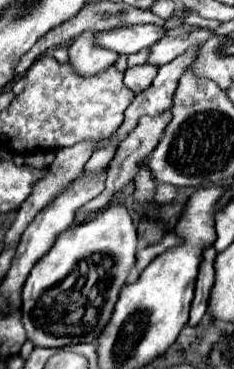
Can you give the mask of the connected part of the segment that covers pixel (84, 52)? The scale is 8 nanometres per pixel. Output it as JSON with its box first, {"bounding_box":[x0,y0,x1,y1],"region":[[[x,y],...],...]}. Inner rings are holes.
{"bounding_box":[68,34,118,76],"region":[[[80,34],[70,46],[68,46],[68,64],[76,70],[80,76],[94,76],[112,66],[118,58],[112,50],[102,50],[94,46],[94,34]]]}

